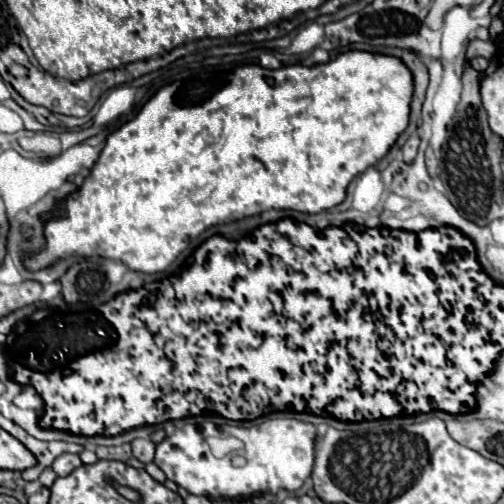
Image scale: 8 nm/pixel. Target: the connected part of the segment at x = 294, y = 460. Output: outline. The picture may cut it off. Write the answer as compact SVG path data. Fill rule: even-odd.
M272 412L272 414L267 414L266 416L261 416L258 419L255 419L252 421L241 421L241 423L240 423L240 421L228 420L218 414L214 414L214 416L212 415L211 419L207 415L201 414L198 416L188 416L186 418L182 418L179 420L168 420L171 423L168 434L167 434L166 438L164 438L164 440L162 440L162 442L160 442L160 444L156 444L156 458L154 458L154 464L156 464L156 466L158 466L158 468L160 468L160 470L162 470L162 472L164 472L164 474L166 474L166 478L168 478L168 480L172 480L172 482L176 482L176 484L178 484L178 486L182 486L182 488L186 488L186 490L188 490L188 492L190 492L190 494L200 494L200 496L206 496L206 498L210 498L210 500L220 500L220 498L226 498L226 500L236 500L236 498L250 498L250 496L254 496L254 494L262 494L262 492L270 492L270 494L278 494L278 492L280 492L280 490L288 490L288 492L294 492L294 490L298 490L298 488L300 488L300 486L302 486L302 484L304 484L304 480L306 480L306 478L308 478L308 476L310 476L310 472L312 472L312 464L314 464L314 438L316 438L316 428L314 428L314 426L312 426L312 424L308 424L308 422L300 422L300 420L298 420L296 418L288 417L287 414L284 414L283 412ZM206 442L224 442L225 447L231 453L230 454L231 456L226 456L226 458L216 458L216 456L214 456L214 454L212 454L212 452L210 452L210 448L208 448L208 444L206 444ZM234 455L235 456L240 455L240 456L242 456L242 458L244 458L244 460L246 460L246 462L244 462L244 466L234 466L234 464L232 464L232 460L230 460L230 457L232 457Z

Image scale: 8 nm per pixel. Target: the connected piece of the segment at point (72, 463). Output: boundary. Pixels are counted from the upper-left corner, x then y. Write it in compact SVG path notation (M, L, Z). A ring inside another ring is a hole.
M60 454L54 464L52 464L52 470L58 474L58 476L68 476L72 470L80 468L82 466L82 460L78 458L78 454Z

